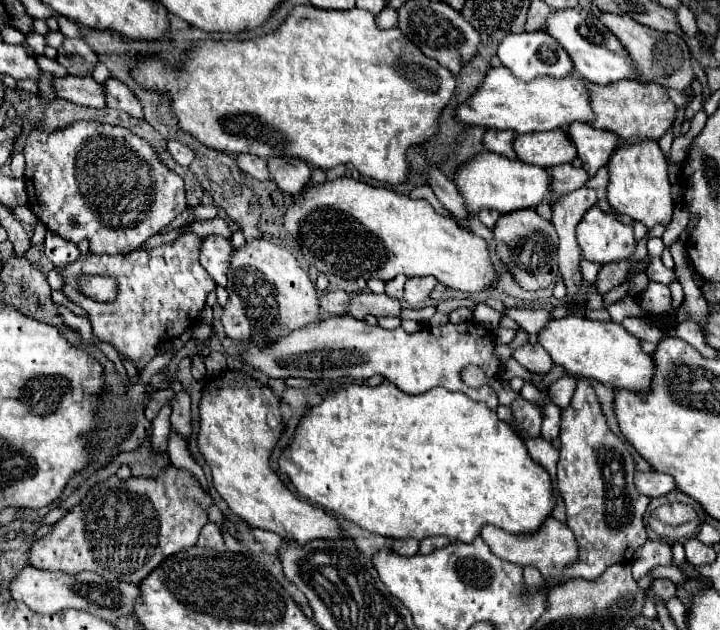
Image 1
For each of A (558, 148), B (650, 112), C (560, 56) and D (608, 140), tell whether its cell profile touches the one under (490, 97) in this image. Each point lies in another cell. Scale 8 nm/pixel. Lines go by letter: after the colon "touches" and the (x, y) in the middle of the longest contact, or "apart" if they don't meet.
A: touches (540, 130)
B: touches (589, 101)
C: touches (535, 77)
D: touches (577, 121)

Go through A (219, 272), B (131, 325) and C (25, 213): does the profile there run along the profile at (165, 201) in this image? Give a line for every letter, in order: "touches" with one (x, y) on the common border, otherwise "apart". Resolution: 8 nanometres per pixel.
A: apart
B: touches (116, 254)
C: touches (33, 213)

